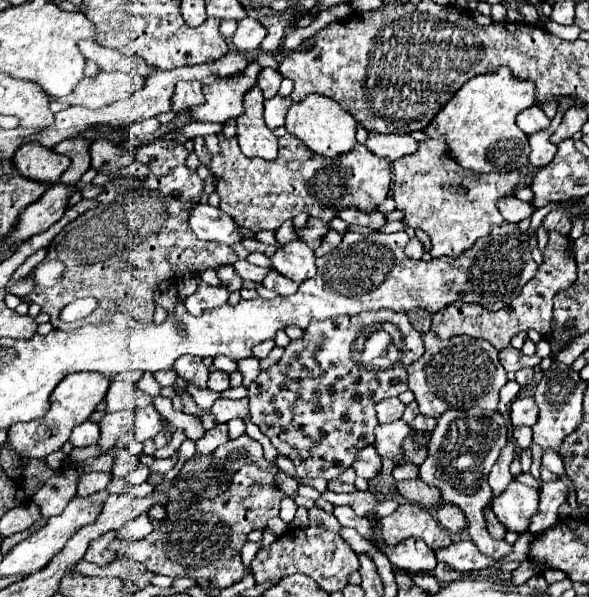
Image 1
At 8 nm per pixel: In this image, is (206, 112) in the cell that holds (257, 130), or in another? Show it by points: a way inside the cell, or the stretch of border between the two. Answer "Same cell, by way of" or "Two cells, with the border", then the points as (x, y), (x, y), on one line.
Two cells, with the border (236, 119), (244, 113), (243, 97), (245, 96), (245, 93), (249, 91), (251, 87), (254, 87), (256, 84)

